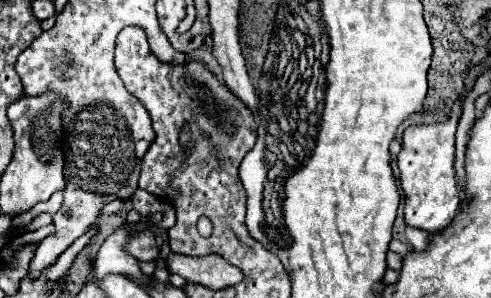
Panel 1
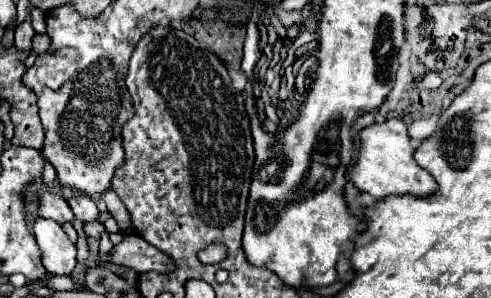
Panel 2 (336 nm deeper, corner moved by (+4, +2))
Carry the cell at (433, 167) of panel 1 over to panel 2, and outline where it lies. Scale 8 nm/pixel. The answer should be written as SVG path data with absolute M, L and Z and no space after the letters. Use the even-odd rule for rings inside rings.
M387 119L381 125L369 125L361 133L361 147L359 159L351 169L351 179L355 187L363 193L373 195L375 199L385 199L389 195L413 195L413 197L427 197L433 195L439 187L433 177L417 165L413 159L415 147L411 145L411 137L407 135L407 125L401 119Z

